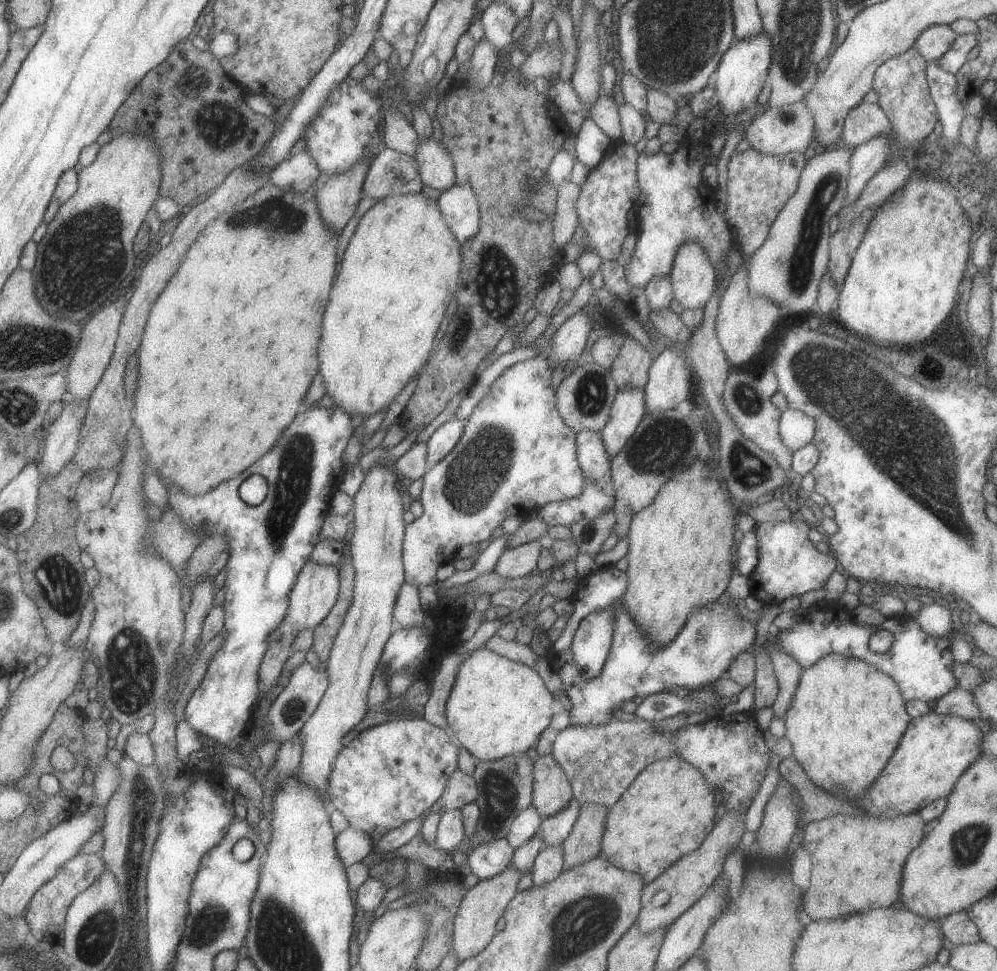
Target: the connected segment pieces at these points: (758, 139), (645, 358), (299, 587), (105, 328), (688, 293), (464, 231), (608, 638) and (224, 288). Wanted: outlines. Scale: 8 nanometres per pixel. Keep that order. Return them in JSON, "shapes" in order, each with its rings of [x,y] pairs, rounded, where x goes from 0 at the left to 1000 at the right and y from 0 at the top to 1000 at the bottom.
{"shapes":[[[[802,103],[782,111],[772,110],[757,122],[747,135],[747,141],[754,152],[771,160],[787,160],[804,156],[809,159],[810,149],[816,143],[817,128],[812,112]]],[[[630,344],[622,349],[622,356],[620,367],[612,379],[620,402],[626,396],[647,399],[656,373],[652,363]]],[[[307,578],[290,612],[290,625],[285,640],[293,645],[293,650],[297,650],[299,653],[305,647],[318,646],[327,636],[327,633],[331,632],[340,615],[340,595],[340,586],[337,583]]],[[[120,306],[116,311],[108,312],[104,317],[100,317],[82,334],[81,347],[65,387],[67,389],[65,415],[74,414],[80,416],[83,413],[88,413],[94,401],[100,395],[102,386],[110,375],[115,354],[117,353],[126,314],[127,311],[124,306]]],[[[700,248],[684,250],[671,280],[675,305],[686,318],[706,317],[718,299],[718,277]]],[[[455,188],[441,201],[439,210],[447,231],[462,251],[479,239],[482,220],[472,191]]],[[[608,627],[586,635],[575,654],[575,678],[586,699],[602,695],[609,681],[617,650],[617,628]]],[[[271,187],[247,206],[221,219],[219,225],[209,231],[195,251],[191,252],[188,265],[172,284],[166,297],[160,305],[157,305],[150,318],[141,353],[136,360],[139,384],[135,410],[131,414],[135,422],[134,437],[139,439],[141,451],[149,464],[148,476],[156,480],[157,487],[164,495],[179,502],[191,512],[206,510],[223,495],[243,488],[278,457],[278,453],[295,429],[306,422],[304,414],[307,403],[315,387],[320,384],[319,350],[323,342],[323,325],[327,315],[325,311],[329,309],[329,303],[337,284],[339,242],[328,235],[319,215],[316,202],[306,205],[305,201],[284,197]]]]}

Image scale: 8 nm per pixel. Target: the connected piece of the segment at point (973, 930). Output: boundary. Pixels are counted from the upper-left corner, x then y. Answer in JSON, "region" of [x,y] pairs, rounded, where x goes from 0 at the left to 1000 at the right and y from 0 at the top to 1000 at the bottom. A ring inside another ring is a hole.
{"region":[[[961,938],[943,947],[943,958],[957,973],[968,973],[981,970],[983,959],[970,938]]]}

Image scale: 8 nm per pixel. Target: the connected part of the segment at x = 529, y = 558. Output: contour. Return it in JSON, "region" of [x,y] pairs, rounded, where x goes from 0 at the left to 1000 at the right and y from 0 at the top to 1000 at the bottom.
{"region":[[[538,555],[508,565],[498,577],[495,588],[506,595],[538,590],[539,577],[546,562],[545,556]]]}

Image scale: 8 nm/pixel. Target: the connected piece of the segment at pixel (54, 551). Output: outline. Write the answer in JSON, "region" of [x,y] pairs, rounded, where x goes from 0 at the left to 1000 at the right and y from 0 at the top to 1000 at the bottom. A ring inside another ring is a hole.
{"region":[[[70,475],[55,491],[42,494],[34,540],[16,553],[24,610],[38,623],[47,654],[57,668],[78,645],[84,622],[90,614],[90,605],[85,596],[87,586],[81,578],[83,566],[75,549],[75,538],[81,528],[75,509],[84,487],[74,475]]]}

